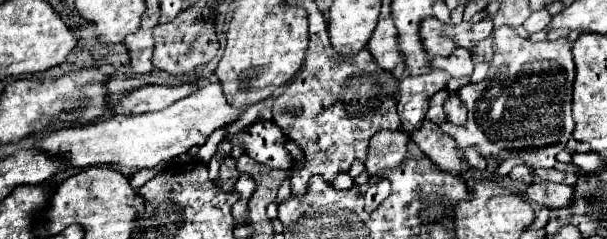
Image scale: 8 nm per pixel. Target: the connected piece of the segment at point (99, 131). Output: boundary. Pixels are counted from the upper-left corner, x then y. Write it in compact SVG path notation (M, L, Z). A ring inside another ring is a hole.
M209 82L201 86L187 98L171 104L159 112L145 114L117 114L95 124L69 126L53 132L37 144L47 154L63 154L69 158L69 166L111 166L111 168L153 168L159 162L167 162L195 144L205 144L207 138L219 130L233 124L245 108L235 108L227 102L223 86L219 82Z

